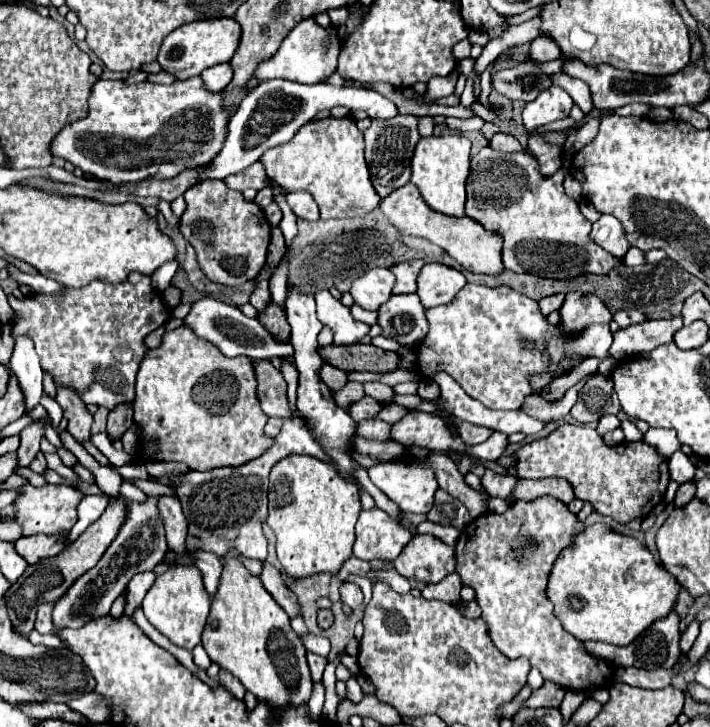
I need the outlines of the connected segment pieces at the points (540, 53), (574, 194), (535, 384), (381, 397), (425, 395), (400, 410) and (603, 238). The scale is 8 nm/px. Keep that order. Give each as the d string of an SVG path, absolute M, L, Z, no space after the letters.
M539 34L533 42L531 42L531 50L529 50L529 58L535 62L549 62L549 60L557 60L561 54L559 46L555 44L555 40L549 34Z
M573 176L565 178L565 192L567 192L567 196L571 196L573 200L581 200L581 184L579 184L579 180L575 180Z
M549 370L543 372L543 374L533 374L533 376L531 376L531 388L533 388L533 392L539 394L553 378L555 378L555 376L553 376Z
M367 382L365 384L365 394L379 400L379 402L387 402L387 400L391 400L395 396L393 388L387 386L387 384L381 384L381 382Z
M424 379L418 386L417 395L427 401L432 401L440 395L440 388L433 380Z
M390 404L381 409L378 418L381 418L385 422L389 422L389 424L394 424L403 418L407 412L408 409L401 405Z
M603 214L591 230L591 240L595 240L603 250L609 250L613 256L623 258L629 250L629 242L625 238L623 226L611 214Z

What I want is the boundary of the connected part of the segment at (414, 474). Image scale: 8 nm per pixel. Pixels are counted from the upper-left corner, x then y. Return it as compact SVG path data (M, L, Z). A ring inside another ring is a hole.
M407 446L407 456L399 460L387 460L373 464L367 472L373 484L389 498L393 500L401 512L415 512L415 514L427 514L433 504L433 494L437 490L437 478L435 472L427 466L427 458L433 454L429 448L421 446Z

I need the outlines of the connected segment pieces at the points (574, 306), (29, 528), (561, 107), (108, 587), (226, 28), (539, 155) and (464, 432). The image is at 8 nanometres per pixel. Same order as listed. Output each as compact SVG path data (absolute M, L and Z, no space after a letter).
M569 292L559 308L559 328L567 336L579 336L591 324L609 324L611 312L597 296L585 296L581 292Z
M23 484L19 488L19 496L13 502L15 520L19 522L23 536L33 536L33 534L63 536L77 522L77 506L79 506L81 498L83 498L83 492L69 486L69 484L45 484L41 488L35 488L31 484Z
M551 86L543 90L533 102L527 102L527 106L523 108L523 126L527 130L533 130L553 120L567 118L571 106L573 106L571 96L565 90Z
M149 498L145 504L129 502L127 520L121 526L117 538L111 542L111 546L103 554L103 558L97 562L95 568L85 572L69 588L69 592L55 604L55 610L53 610L55 628L63 628L63 626L81 628L85 622L107 614L111 604L113 604L113 600L125 590L127 582L137 572L153 570L161 562L165 550L167 550L167 542L165 542L163 524L161 524L159 514L157 514L157 500Z
M207 18L183 24L179 26L179 30L173 30L163 40L157 62L163 66L165 72L173 74L179 80L199 76L203 70L231 60L231 56L239 48L239 34L241 34L239 24L233 18Z
M531 136L529 138L529 150L537 158L537 162L541 166L541 174L551 176L561 168L561 154L563 154L561 148L545 144L539 136Z
M455 420L455 424L457 424L457 428L459 428L461 438L463 438L467 444L481 444L481 442L485 442L485 440L493 434L493 430L491 430L491 428L485 428L485 426L475 426L475 424L457 422L457 420Z

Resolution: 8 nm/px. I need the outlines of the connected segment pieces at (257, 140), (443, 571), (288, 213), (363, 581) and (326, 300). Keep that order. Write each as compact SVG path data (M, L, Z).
M271 78L271 80L255 86L255 90L251 90L243 98L243 102L239 104L239 110L229 120L229 126L227 126L229 132L225 138L223 150L213 160L213 166L199 176L199 180L205 180L205 178L221 178L223 180L227 174L237 174L237 172L249 168L253 162L257 162L263 156L265 150L275 148L283 142L289 142L301 126L305 126L307 122L311 122L315 118L317 112L331 110L333 106L345 106L351 112L365 110L369 114L369 118L397 116L397 106L373 90L353 88L353 86L337 88L331 84L309 86L309 84L299 84L299 82L291 82L285 78Z
M415 534L393 562L405 578L415 578L417 568L429 572L429 582L439 582L455 568L455 550L431 534Z
M275 185L272 189L273 195L274 193L281 193L274 195L274 201L278 204L278 206L281 209L282 212L282 219L281 224L279 224L279 228L281 228L281 232L283 232L283 236L285 236L285 242L289 244L291 240L293 240L293 236L297 234L297 226L295 226L295 214L293 214L293 210L289 207L289 205L286 202L286 195L287 192L282 189L279 186Z
M350 575L347 578L348 582L355 583L358 586L360 586L363 594L364 594L364 600L363 603L365 606L368 605L372 598L372 583L367 578L361 576L361 575Z
M321 290L315 294L317 302L317 318L331 328L333 332L333 344L335 346L351 346L361 342L363 336L369 334L371 326L357 322L351 316L351 308L341 304L341 300L335 300L327 290Z

